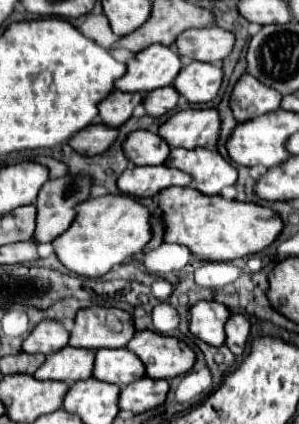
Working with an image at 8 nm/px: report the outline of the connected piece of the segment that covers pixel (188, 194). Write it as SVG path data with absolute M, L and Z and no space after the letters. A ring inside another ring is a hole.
M195 188L161 190L159 206L163 208L167 224L165 242L185 244L203 260L227 262L257 254L269 248L283 232L283 220L275 210L259 204L227 200L223 196L205 196Z

